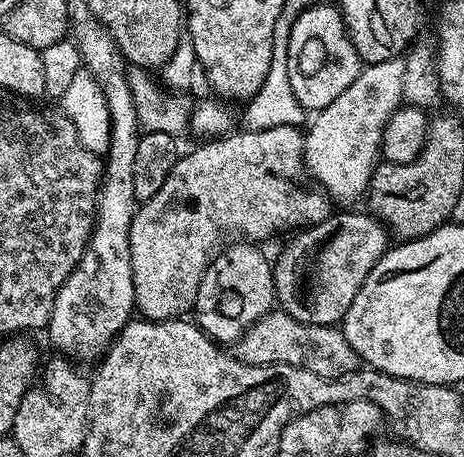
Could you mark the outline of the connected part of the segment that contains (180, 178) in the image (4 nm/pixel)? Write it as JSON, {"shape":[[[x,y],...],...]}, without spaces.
{"shape":[[[280,125],[277,128],[261,129],[260,131],[248,131],[239,129],[234,133],[228,133],[222,137],[212,138],[204,147],[195,147],[191,152],[180,154],[177,165],[169,173],[165,185],[161,190],[153,193],[151,199],[144,199],[138,204],[133,225],[129,229],[129,257],[133,269],[133,289],[135,290],[135,306],[138,314],[145,319],[177,319],[186,316],[195,306],[195,298],[199,292],[199,286],[203,280],[203,274],[208,263],[216,254],[215,246],[223,239],[223,234],[228,231],[231,237],[246,237],[251,241],[260,241],[266,235],[275,235],[282,227],[295,227],[291,229],[306,229],[316,223],[325,221],[333,214],[333,200],[327,194],[321,184],[312,182],[307,173],[307,166],[303,160],[303,136],[304,132],[298,126]]]}

